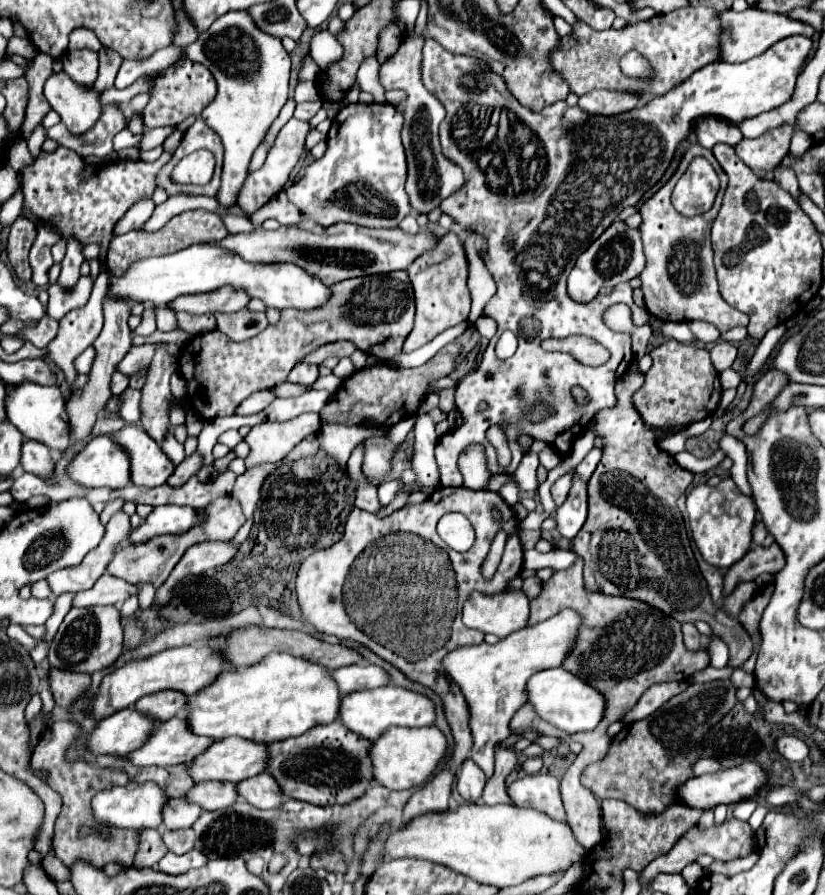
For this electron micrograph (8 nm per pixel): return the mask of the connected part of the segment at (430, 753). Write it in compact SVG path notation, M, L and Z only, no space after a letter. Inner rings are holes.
M423 727L423 729L389 729L379 737L379 741L373 741L371 745L371 759L375 765L375 779L389 787L389 789L415 789L423 787L431 775L435 775L437 767L443 763L447 755L447 739L445 735L435 727Z

